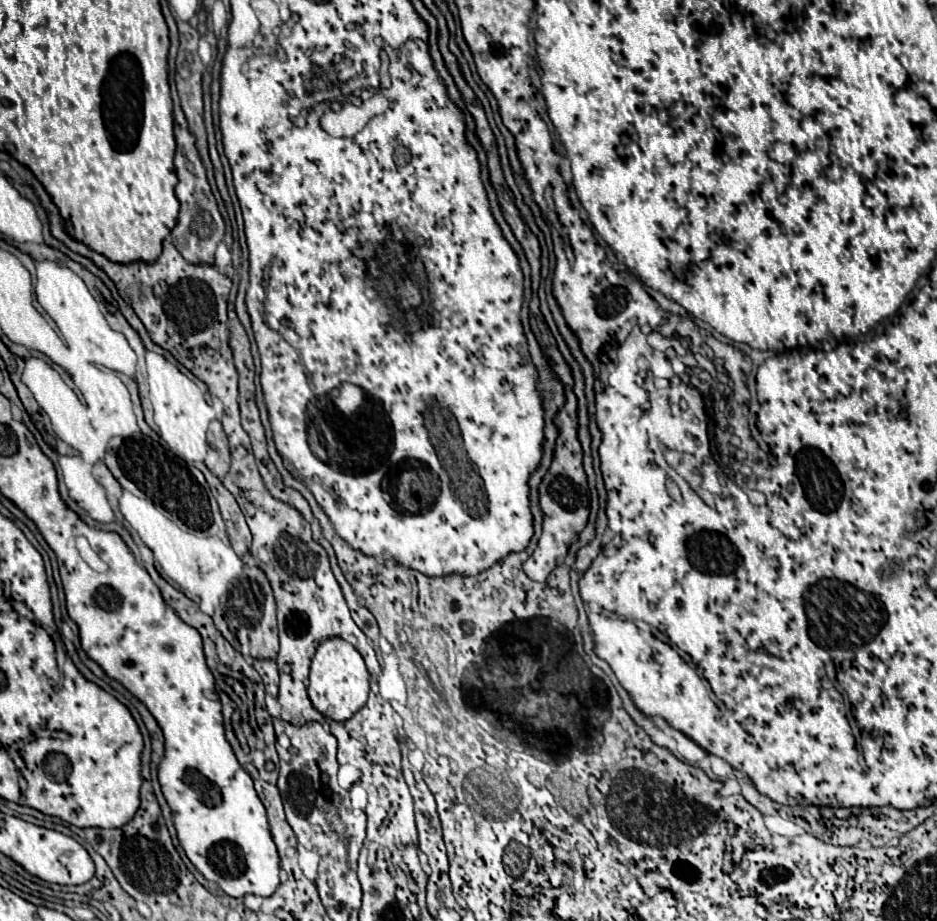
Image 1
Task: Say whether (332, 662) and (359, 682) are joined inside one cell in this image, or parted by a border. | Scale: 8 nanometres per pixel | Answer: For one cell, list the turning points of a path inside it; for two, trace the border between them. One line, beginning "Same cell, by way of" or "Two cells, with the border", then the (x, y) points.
Same cell, by way of (361, 676)

